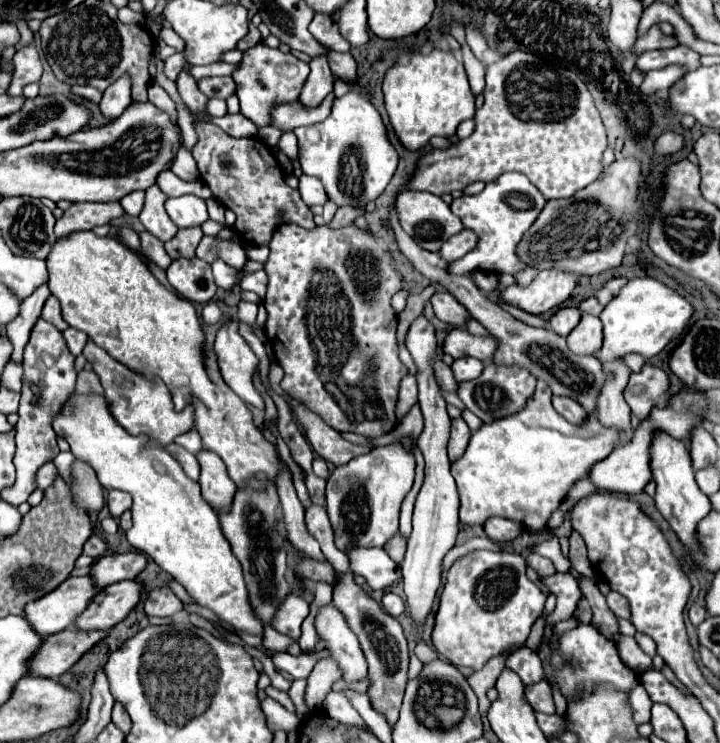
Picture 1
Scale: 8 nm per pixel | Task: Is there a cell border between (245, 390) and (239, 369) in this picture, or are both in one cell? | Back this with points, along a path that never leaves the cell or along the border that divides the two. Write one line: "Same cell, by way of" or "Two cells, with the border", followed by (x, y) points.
Same cell, by way of (240, 380)

